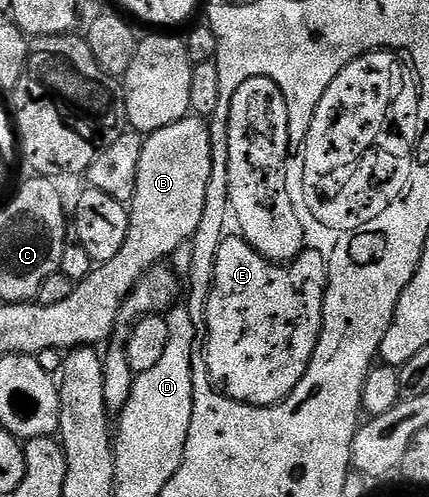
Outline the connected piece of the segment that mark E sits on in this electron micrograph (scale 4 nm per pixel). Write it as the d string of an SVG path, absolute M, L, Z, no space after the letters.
M224 238L217 249L212 292L205 312L208 374L213 386L229 398L248 402L250 406L274 406L290 395L307 371L322 330L326 295L322 278L324 266L316 254L306 254L300 262L293 259L287 264L273 263L255 251L244 238Z

